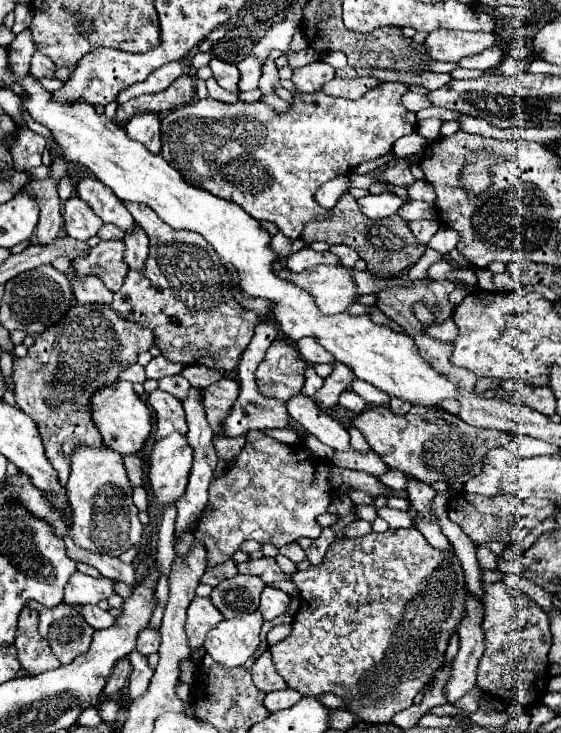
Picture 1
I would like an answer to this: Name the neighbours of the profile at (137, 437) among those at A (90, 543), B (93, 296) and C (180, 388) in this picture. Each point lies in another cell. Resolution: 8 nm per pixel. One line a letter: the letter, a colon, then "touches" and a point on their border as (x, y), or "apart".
A: touches (113, 449)
B: apart
C: apart

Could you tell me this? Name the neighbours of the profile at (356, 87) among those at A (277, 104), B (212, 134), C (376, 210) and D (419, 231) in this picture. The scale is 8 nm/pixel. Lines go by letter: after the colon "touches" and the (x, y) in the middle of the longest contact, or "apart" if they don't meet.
A: apart
B: touches (348, 98)
C: apart
D: apart

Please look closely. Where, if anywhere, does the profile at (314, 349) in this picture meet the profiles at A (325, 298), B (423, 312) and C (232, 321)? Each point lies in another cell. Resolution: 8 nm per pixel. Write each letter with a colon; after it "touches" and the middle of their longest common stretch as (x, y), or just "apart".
A: apart
B: apart
C: apart

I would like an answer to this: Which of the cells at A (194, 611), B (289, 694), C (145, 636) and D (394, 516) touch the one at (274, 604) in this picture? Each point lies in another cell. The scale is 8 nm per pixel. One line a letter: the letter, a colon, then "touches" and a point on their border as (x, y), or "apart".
A: apart
B: apart
C: apart
D: apart

